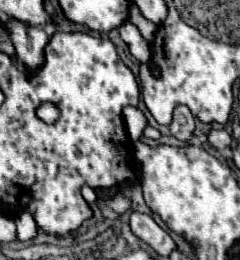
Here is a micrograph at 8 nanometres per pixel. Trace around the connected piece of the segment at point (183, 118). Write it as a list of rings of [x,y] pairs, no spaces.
[[[177,106],[173,112],[173,122],[169,126],[171,134],[181,140],[181,142],[189,142],[193,138],[193,130],[195,130],[195,118],[191,116],[191,110],[187,106]]]

